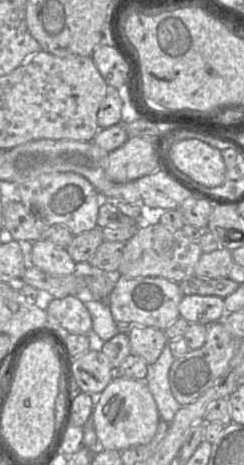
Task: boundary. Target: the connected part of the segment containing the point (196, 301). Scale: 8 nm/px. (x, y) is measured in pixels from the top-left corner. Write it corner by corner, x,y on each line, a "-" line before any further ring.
184,295
179,303
178,310
180,317
188,323
208,326
224,317
224,298

